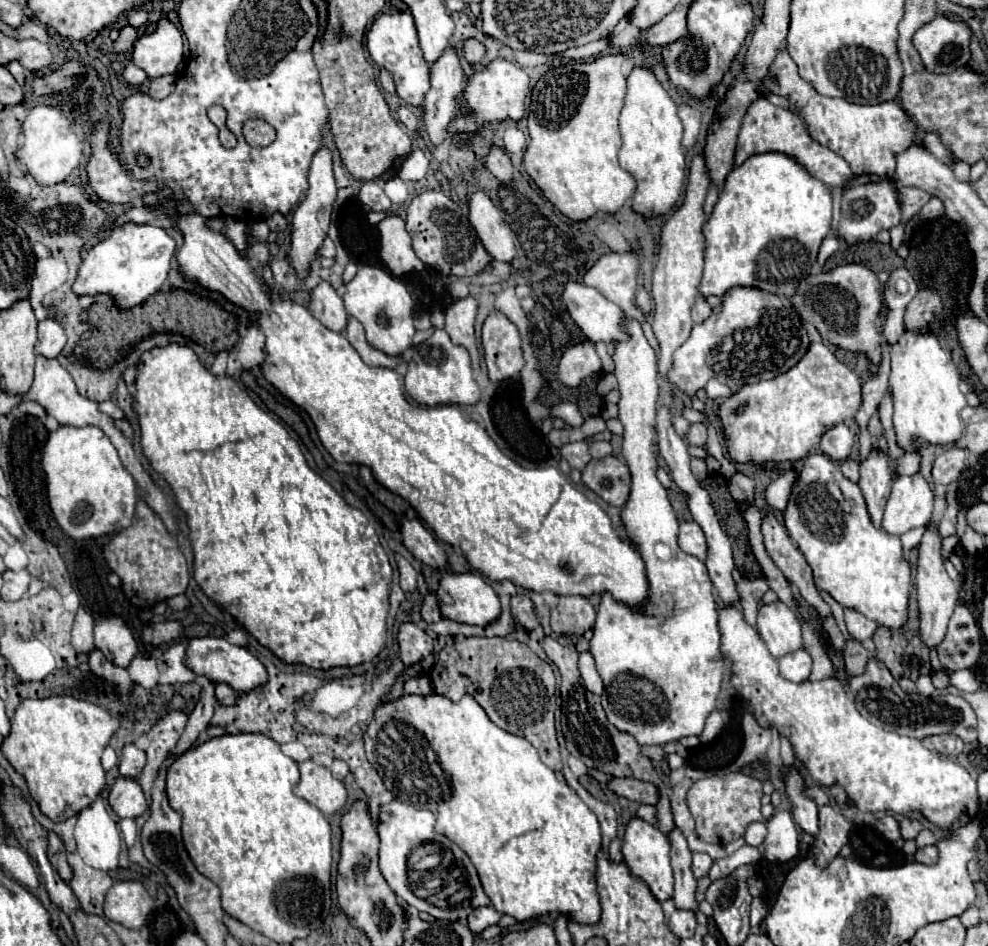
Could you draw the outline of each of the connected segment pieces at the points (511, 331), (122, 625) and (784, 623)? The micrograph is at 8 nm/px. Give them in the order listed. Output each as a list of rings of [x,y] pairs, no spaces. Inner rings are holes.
[[[489,313],[481,331],[481,345],[491,381],[505,381],[519,375],[525,365],[521,335],[503,313]]]
[[[117,615],[95,619],[95,647],[119,667],[129,667],[137,653],[137,641],[127,623]]]
[[[781,601],[761,605],[757,615],[757,631],[775,659],[803,649],[801,625],[795,613]]]

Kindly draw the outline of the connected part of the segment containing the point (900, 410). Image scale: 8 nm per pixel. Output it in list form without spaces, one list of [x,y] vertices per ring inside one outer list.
[[[931,329],[903,331],[899,341],[891,345],[891,377],[889,387],[895,403],[895,433],[905,451],[913,451],[909,437],[923,439],[933,445],[951,445],[963,431],[957,431],[957,409],[967,405],[965,395],[957,385],[957,367],[951,353],[939,345],[937,335]]]

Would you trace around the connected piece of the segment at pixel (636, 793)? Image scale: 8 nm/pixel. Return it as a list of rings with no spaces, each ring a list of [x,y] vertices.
[[[613,779],[609,783],[609,789],[621,797],[647,803],[647,805],[657,805],[657,801],[661,799],[657,785],[641,781],[641,779]]]

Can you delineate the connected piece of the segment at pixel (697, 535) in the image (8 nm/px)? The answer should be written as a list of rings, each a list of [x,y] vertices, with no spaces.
[[[695,521],[681,523],[681,529],[679,529],[679,547],[685,553],[691,553],[691,555],[699,557],[701,561],[707,557],[705,533],[703,533],[703,529]]]

